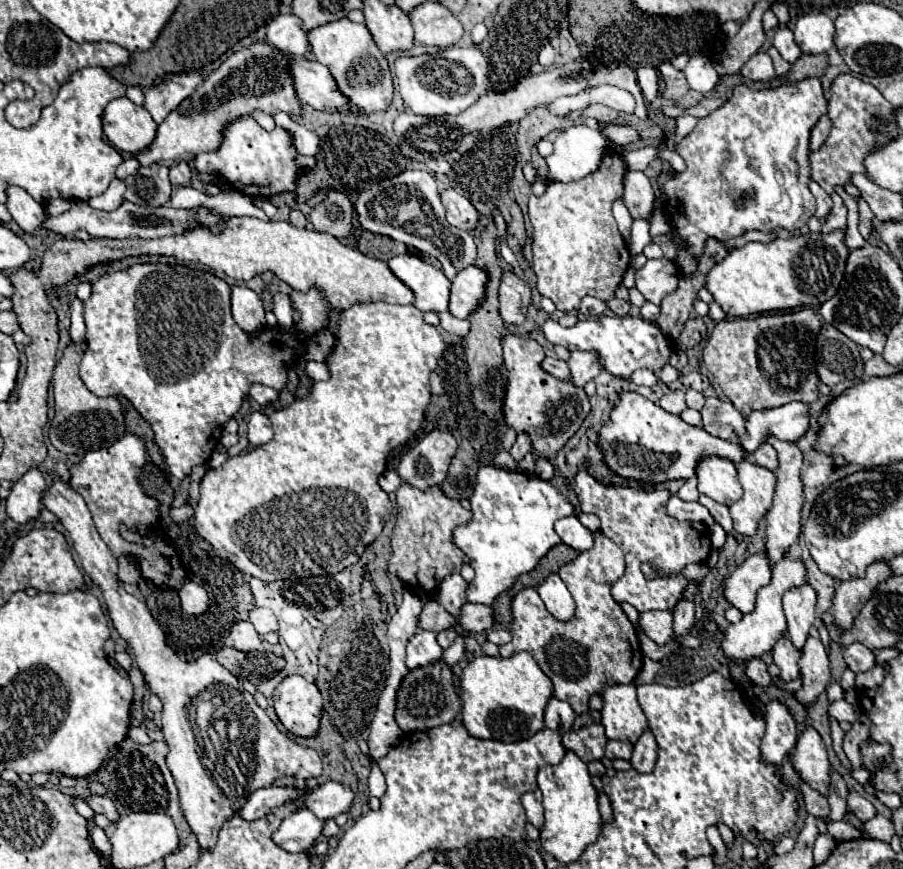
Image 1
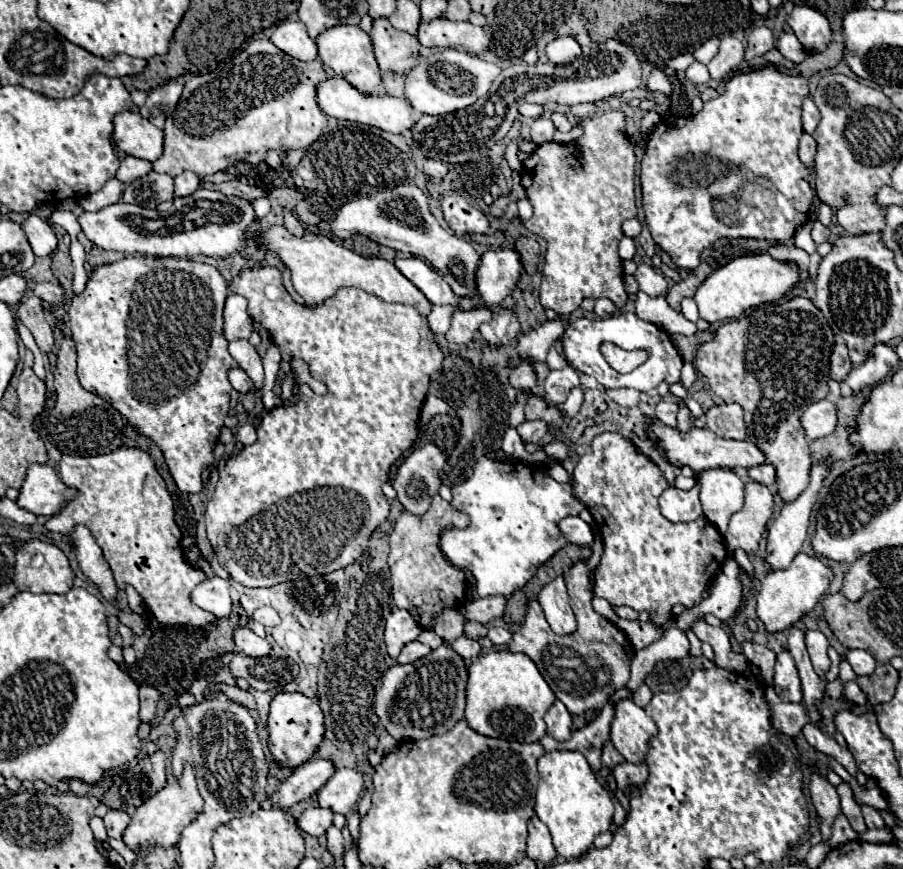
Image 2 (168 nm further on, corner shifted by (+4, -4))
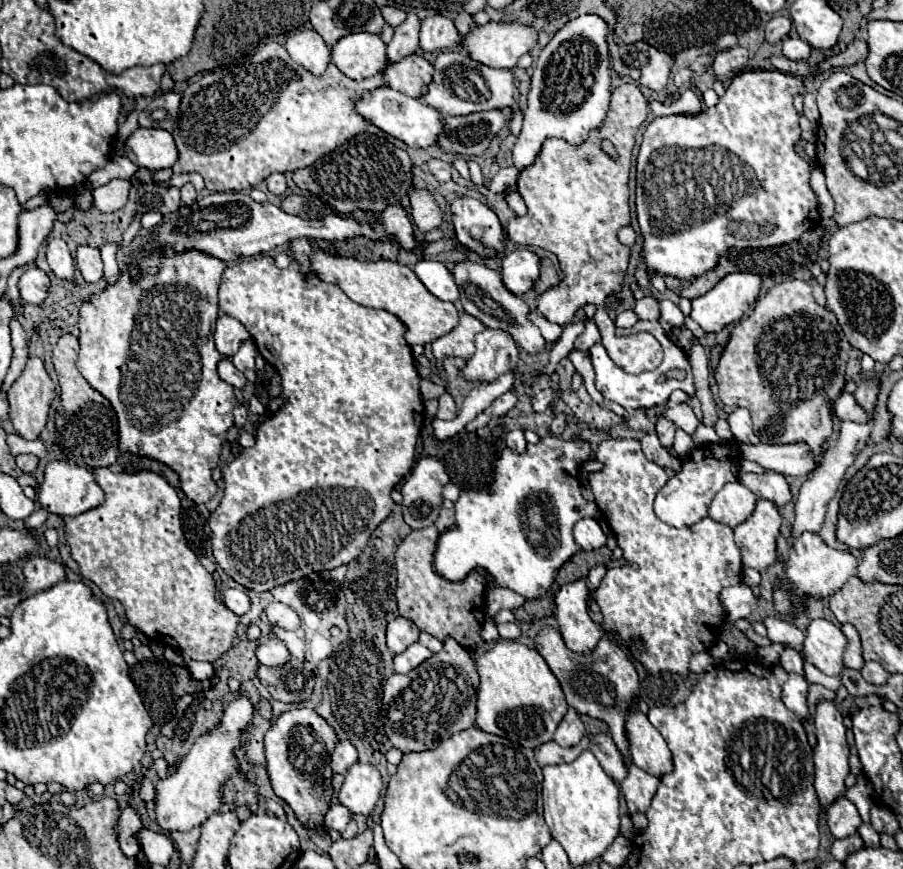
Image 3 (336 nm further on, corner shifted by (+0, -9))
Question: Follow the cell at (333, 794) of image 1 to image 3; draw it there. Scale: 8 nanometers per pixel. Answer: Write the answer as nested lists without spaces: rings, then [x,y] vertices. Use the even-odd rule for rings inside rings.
[[[356,762],[348,768],[342,788],[336,798],[342,806],[346,806],[352,814],[370,816],[374,804],[378,802],[382,792],[382,778],[378,770],[370,764]]]

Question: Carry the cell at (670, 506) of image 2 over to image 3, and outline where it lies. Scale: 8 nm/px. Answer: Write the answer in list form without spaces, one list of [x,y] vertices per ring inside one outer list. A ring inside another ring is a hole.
[[[706,444],[696,448],[688,460],[682,462],[682,472],[674,474],[666,486],[658,492],[654,500],[654,512],[656,516],[674,526],[692,526],[708,516],[708,502],[714,498],[714,494],[726,484],[738,480],[738,460],[736,450],[732,446],[720,446],[720,444]]]

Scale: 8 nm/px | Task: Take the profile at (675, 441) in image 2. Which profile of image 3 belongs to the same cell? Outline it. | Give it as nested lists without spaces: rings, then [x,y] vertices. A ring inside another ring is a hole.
[[[802,442],[792,446],[738,444],[738,450],[740,450],[740,458],[758,462],[764,470],[772,470],[780,474],[806,476],[816,466],[816,458]]]

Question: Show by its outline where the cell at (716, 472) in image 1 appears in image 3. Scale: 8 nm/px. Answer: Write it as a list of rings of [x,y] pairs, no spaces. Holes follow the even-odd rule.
[[[728,482],[710,502],[708,516],[730,528],[744,522],[756,504],[756,494],[748,490],[742,482]]]

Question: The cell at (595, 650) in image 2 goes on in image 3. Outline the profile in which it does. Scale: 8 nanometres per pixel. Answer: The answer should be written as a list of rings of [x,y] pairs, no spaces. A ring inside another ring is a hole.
[[[542,626],[538,636],[534,638],[534,648],[540,652],[540,656],[546,660],[546,664],[550,666],[552,674],[558,678],[560,686],[562,686],[562,692],[566,696],[566,702],[568,706],[572,706],[578,714],[588,714],[592,718],[598,718],[598,720],[604,720],[608,726],[610,726],[610,734],[616,742],[616,746],[620,746],[620,752],[626,756],[626,762],[630,764],[628,760],[628,740],[624,738],[624,722],[626,722],[626,716],[630,714],[630,704],[632,704],[632,698],[638,694],[638,674],[636,674],[636,668],[634,664],[630,662],[628,654],[612,640],[600,640],[596,644],[596,648],[590,652],[590,654],[580,654],[580,652],[572,652],[566,648],[560,632],[552,626]]]

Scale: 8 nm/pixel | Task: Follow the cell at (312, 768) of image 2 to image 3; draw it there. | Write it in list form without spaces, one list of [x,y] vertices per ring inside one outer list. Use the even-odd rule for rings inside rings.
[[[338,742],[330,760],[332,774],[344,774],[356,760],[358,760],[356,748],[350,742]]]

